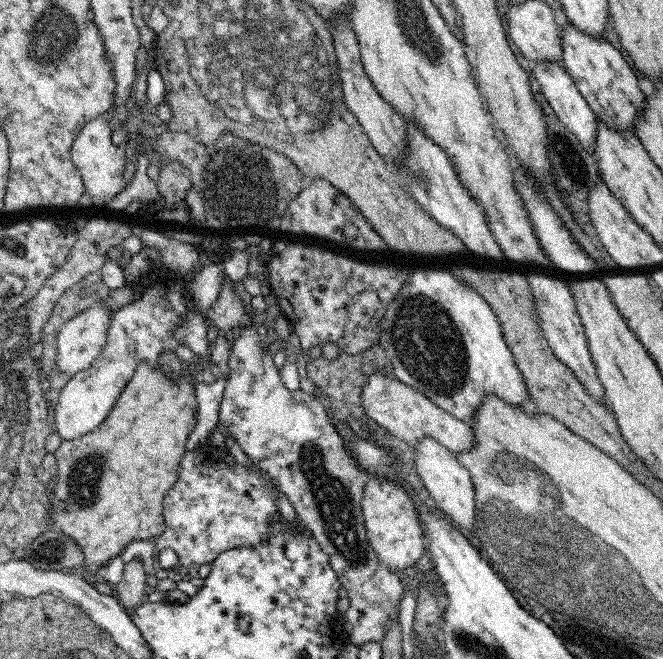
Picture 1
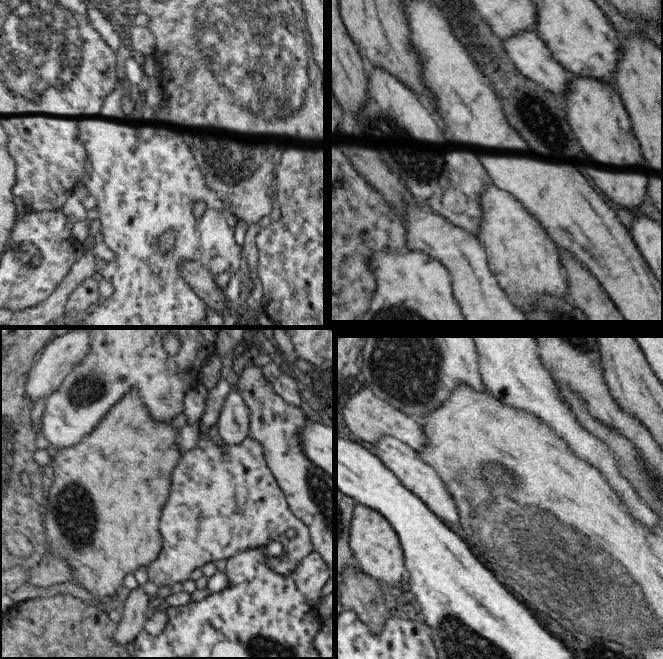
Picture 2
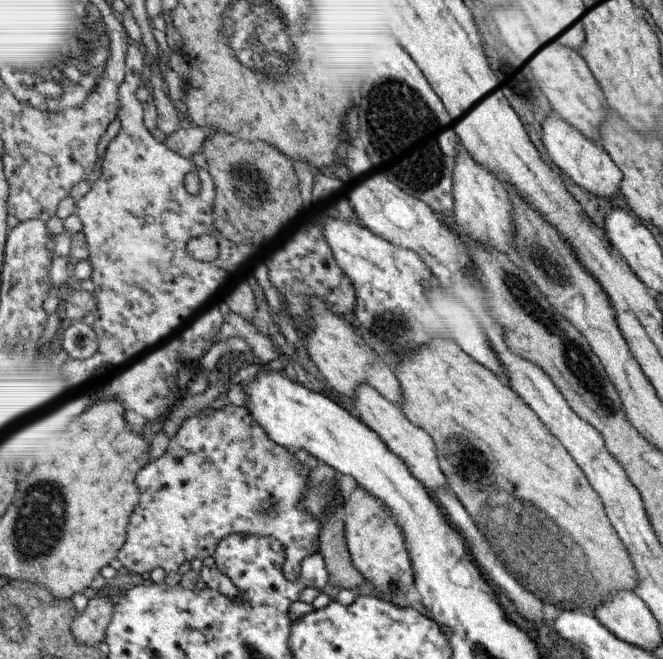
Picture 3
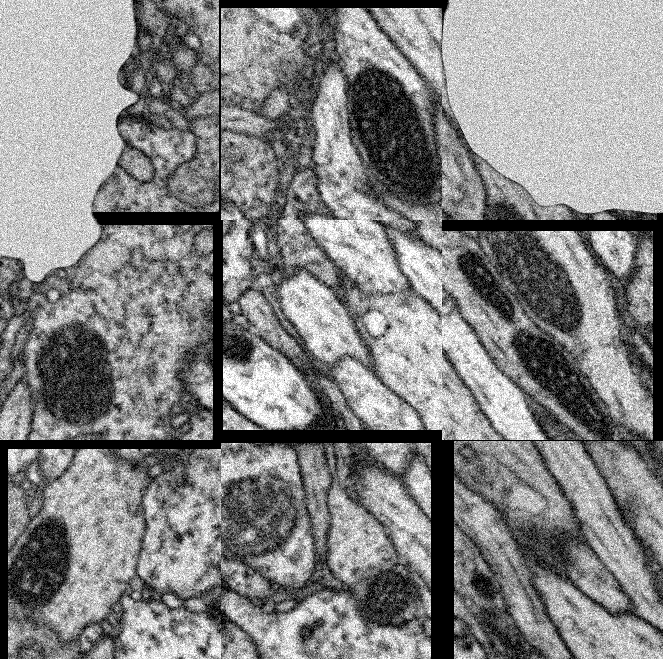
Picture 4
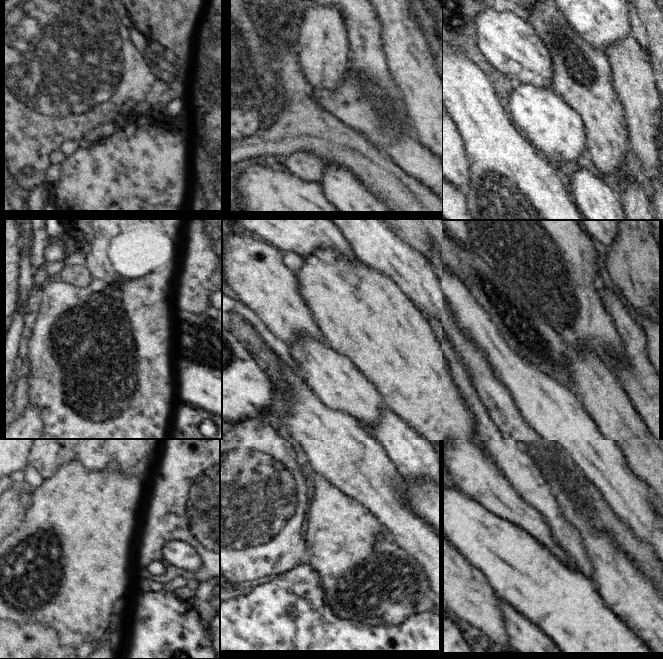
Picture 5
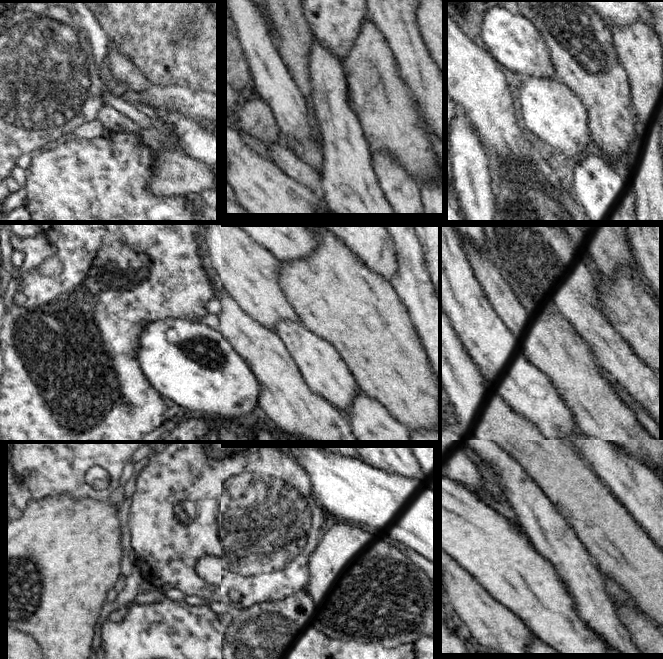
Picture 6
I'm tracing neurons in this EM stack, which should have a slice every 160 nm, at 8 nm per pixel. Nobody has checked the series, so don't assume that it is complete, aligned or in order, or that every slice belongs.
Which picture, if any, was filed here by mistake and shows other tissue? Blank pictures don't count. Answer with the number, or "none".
none

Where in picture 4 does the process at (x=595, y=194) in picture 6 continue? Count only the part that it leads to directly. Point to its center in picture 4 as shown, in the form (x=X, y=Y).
(x=608, y=240)

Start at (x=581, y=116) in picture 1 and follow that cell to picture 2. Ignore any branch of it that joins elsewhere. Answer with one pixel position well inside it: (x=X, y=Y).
(x=526, y=51)

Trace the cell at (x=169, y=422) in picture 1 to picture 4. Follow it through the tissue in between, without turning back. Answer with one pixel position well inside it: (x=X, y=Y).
(x=70, y=567)

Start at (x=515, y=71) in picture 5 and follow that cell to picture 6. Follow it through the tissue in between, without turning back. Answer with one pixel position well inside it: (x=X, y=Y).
(x=515, y=43)

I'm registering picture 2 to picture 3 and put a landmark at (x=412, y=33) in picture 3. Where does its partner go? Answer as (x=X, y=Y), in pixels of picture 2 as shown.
(x=390, y=34)

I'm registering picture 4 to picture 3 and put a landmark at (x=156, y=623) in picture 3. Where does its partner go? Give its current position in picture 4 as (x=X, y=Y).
(x=171, y=644)

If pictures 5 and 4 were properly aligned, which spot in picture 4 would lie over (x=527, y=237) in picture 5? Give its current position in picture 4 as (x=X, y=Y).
(x=528, y=248)

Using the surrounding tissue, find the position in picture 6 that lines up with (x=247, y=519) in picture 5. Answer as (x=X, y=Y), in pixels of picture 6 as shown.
(x=266, y=547)

